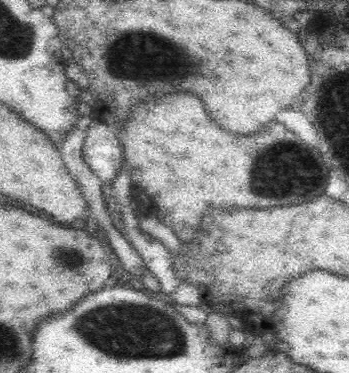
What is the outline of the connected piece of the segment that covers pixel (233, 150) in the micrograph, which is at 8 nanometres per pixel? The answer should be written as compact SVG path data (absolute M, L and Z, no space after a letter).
M173 93L167 97L161 97L157 101L143 101L139 105L135 105L129 113L129 119L123 122L123 129L128 138L128 146L123 150L124 159L128 161L131 173L131 195L136 199L139 207L144 215L155 216L161 220L175 235L183 242L189 243L197 237L197 231L201 227L203 215L209 210L209 207L235 207L235 209L269 209L269 207L283 207L283 205L297 205L297 203L305 203L311 201L319 195L323 195L325 185L329 181L329 167L323 163L323 157L319 151L307 145L303 139L299 139L299 135L295 135L293 131L289 131L283 123L271 123L267 129L263 129L259 135L253 137L241 137L241 135L233 135L227 133L225 129L221 129L215 121L211 121L211 114L207 113L203 101L199 101L193 95L185 95L185 93Z

